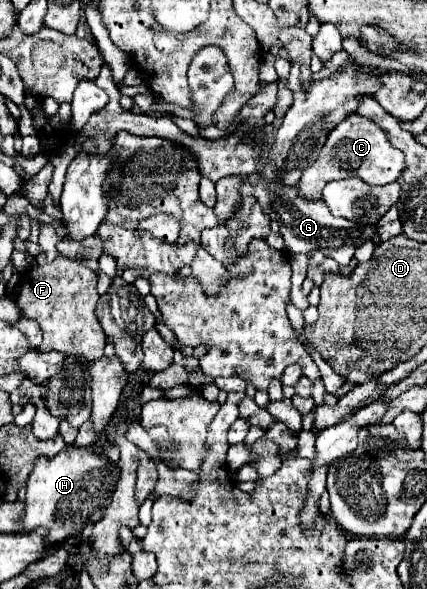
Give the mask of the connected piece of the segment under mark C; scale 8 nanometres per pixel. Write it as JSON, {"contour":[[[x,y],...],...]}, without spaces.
{"contour":[[[352,113],[352,117],[346,117],[340,125],[336,125],[336,129],[332,129],[328,141],[320,149],[318,159],[308,169],[304,169],[298,183],[298,193],[308,201],[318,201],[328,181],[354,175],[368,185],[386,185],[396,181],[402,169],[404,169],[404,153],[392,147],[384,129],[380,129],[374,121],[368,121],[366,117]]]}

